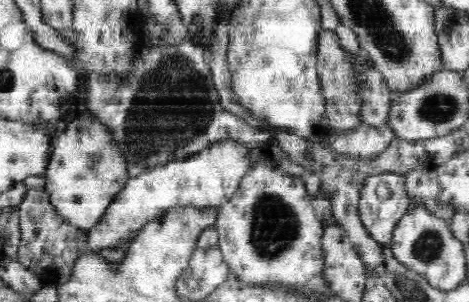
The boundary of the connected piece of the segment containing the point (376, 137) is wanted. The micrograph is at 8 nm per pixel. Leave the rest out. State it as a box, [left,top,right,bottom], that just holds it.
[324,123,394,161]

